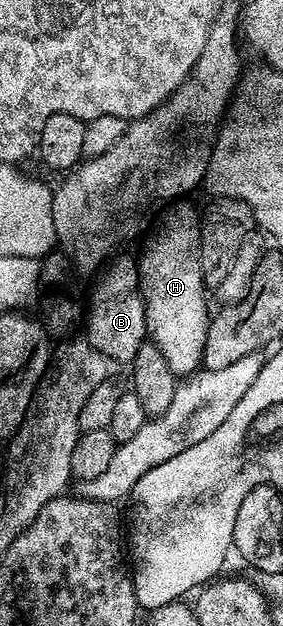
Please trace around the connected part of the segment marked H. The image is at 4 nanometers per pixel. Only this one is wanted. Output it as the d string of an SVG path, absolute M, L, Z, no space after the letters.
M178 201L166 211L162 224L154 231L154 236L146 243L142 256L137 256L138 290L142 296L142 304L146 310L146 333L149 342L164 353L164 361L168 361L168 369L179 377L189 377L202 367L204 345L208 337L212 310L206 304L208 287L203 282L201 267L201 229L200 211L188 204Z

